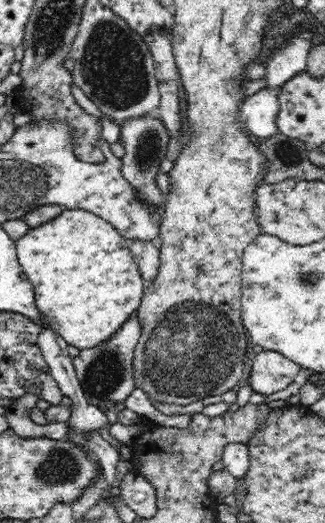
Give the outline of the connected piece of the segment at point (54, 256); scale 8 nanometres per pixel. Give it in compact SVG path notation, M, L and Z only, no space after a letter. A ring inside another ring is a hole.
M66 209L16 242L19 264L35 287L37 307L59 317L59 325L47 327L69 346L87 349L105 343L140 306L143 279L129 249L119 243L129 241L105 219L79 209Z

